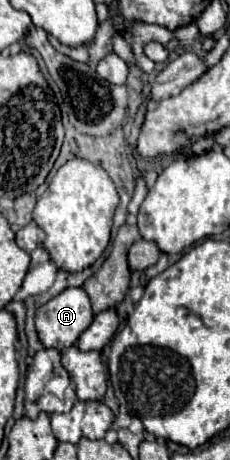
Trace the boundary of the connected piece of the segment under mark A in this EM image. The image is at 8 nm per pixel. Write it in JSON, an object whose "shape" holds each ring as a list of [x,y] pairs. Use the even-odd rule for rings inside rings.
{"shape":[[[67,288],[35,312],[41,344],[55,350],[73,346],[91,320],[91,302],[83,288]]]}

